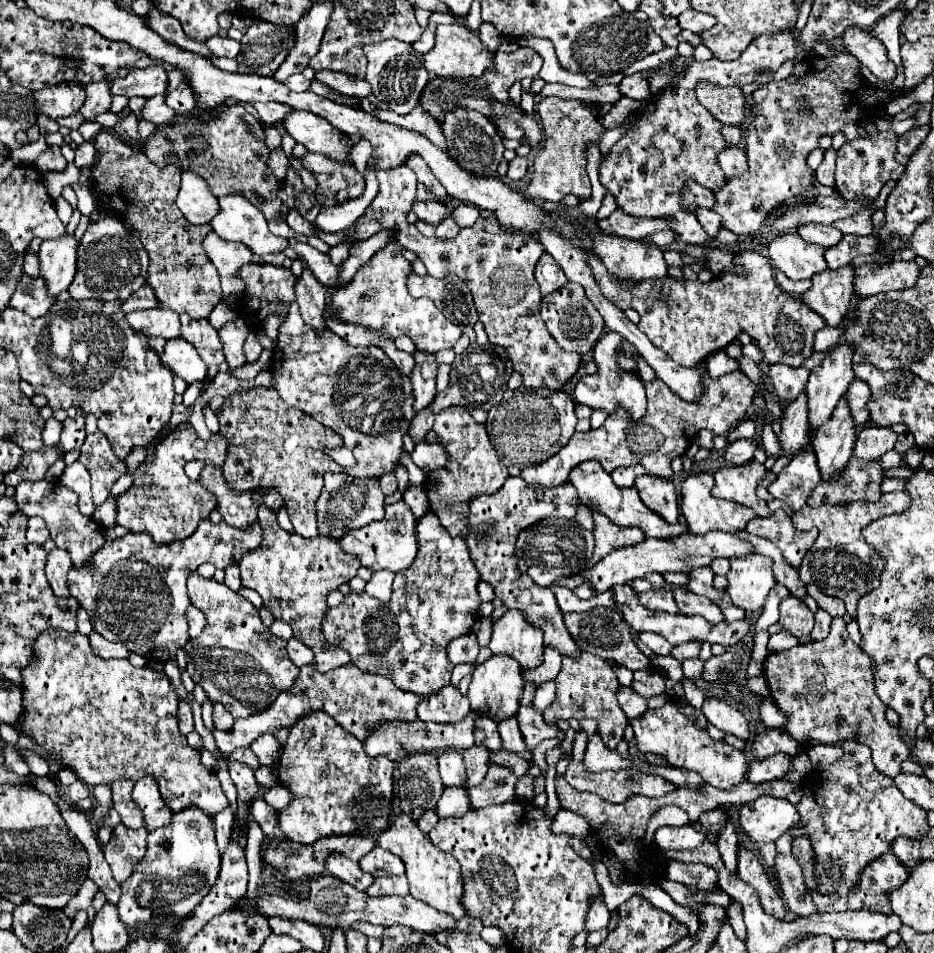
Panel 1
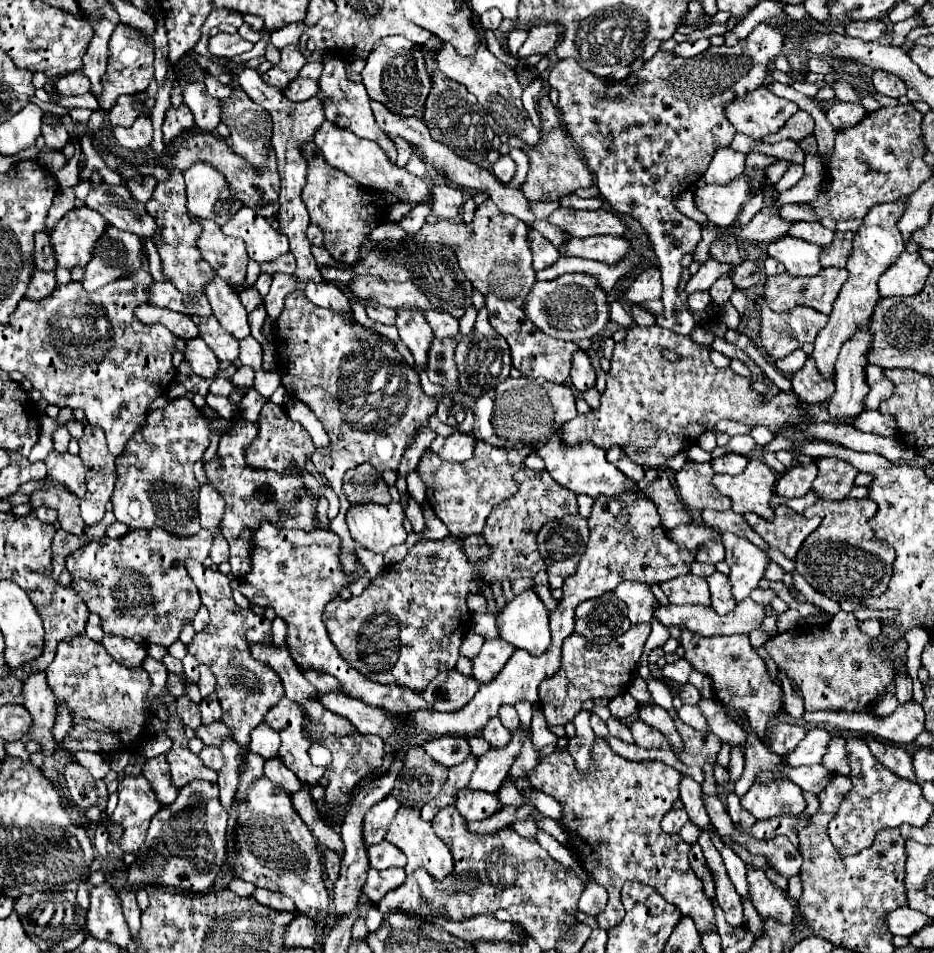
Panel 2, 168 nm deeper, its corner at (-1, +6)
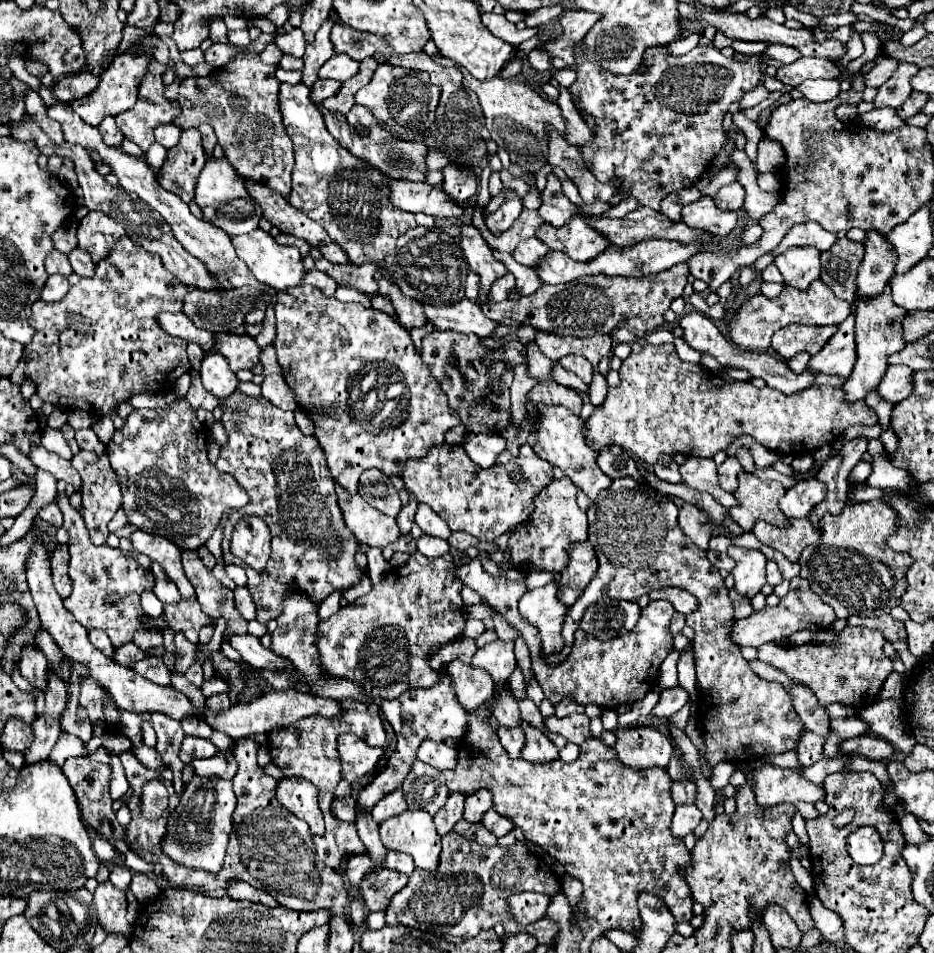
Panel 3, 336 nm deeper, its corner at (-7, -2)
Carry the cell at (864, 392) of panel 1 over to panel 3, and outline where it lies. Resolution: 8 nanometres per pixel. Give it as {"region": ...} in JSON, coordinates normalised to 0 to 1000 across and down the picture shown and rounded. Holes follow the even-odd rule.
{"region":[[[953,383],[942,400],[940,412],[944,419],[949,419],[951,423],[959,425],[964,421],[968,421],[974,412],[976,412],[976,400],[974,400],[976,389],[972,385],[959,385]]]}

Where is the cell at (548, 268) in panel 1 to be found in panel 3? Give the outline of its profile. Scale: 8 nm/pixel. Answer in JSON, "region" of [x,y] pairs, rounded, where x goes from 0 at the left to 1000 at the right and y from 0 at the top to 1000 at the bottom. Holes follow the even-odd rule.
{"region":[[[570,249],[570,251],[563,251],[559,253],[552,263],[550,263],[550,272],[559,278],[565,278],[565,280],[576,280],[578,274],[589,265],[589,259],[585,259],[585,255],[580,255],[580,251],[576,249]]]}

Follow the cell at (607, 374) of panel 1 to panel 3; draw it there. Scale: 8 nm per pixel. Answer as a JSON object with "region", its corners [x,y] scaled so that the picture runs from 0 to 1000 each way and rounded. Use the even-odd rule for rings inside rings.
{"region":[[[606,373],[600,377],[600,383],[606,387],[606,389],[612,389],[617,391],[625,402],[632,402],[634,400],[634,381],[621,373]]]}

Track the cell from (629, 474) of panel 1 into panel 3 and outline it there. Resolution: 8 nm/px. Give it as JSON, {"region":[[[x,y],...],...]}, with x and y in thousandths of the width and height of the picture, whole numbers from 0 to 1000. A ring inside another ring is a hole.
{"region":[[[649,469],[647,473],[640,475],[640,490],[649,496],[655,498],[655,503],[662,501],[677,501],[683,507],[690,507],[692,503],[681,490],[681,484],[672,473],[666,473],[666,469]]]}

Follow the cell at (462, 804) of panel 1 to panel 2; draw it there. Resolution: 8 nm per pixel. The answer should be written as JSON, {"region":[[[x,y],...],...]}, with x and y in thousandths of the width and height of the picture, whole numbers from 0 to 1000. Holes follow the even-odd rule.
{"region":[[[495,828],[488,838],[488,849],[493,855],[501,861],[516,861],[527,857],[531,851],[535,851],[540,845],[535,838],[531,838],[531,832],[518,832],[518,830],[503,830]]]}

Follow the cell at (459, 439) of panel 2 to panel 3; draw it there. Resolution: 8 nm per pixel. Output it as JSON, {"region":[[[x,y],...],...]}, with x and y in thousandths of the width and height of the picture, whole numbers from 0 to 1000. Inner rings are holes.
{"region":[[[501,454],[497,459],[495,469],[512,490],[520,492],[520,490],[527,490],[531,486],[531,480],[542,469],[542,461],[533,454],[529,454],[529,456],[525,456],[525,454],[512,454],[512,456]]]}

